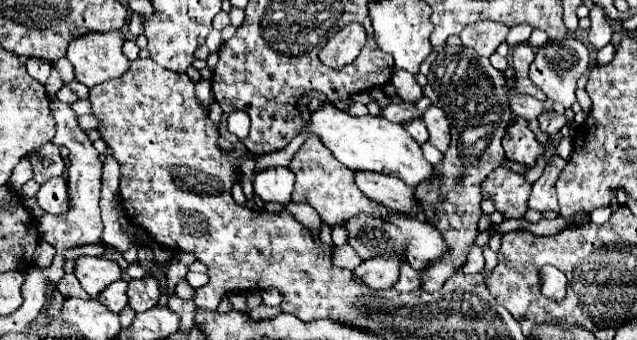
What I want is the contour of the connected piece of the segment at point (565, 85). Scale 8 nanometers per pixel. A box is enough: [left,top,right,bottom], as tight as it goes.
[530,38,590,108]

